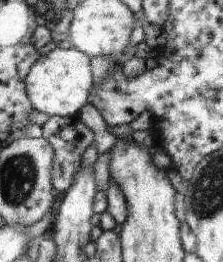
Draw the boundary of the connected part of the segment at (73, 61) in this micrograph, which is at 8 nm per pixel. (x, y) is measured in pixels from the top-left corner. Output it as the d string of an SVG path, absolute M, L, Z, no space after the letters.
M53 48L37 59L29 71L28 98L33 109L50 116L73 117L89 101L89 91L93 87L90 56L75 48Z

